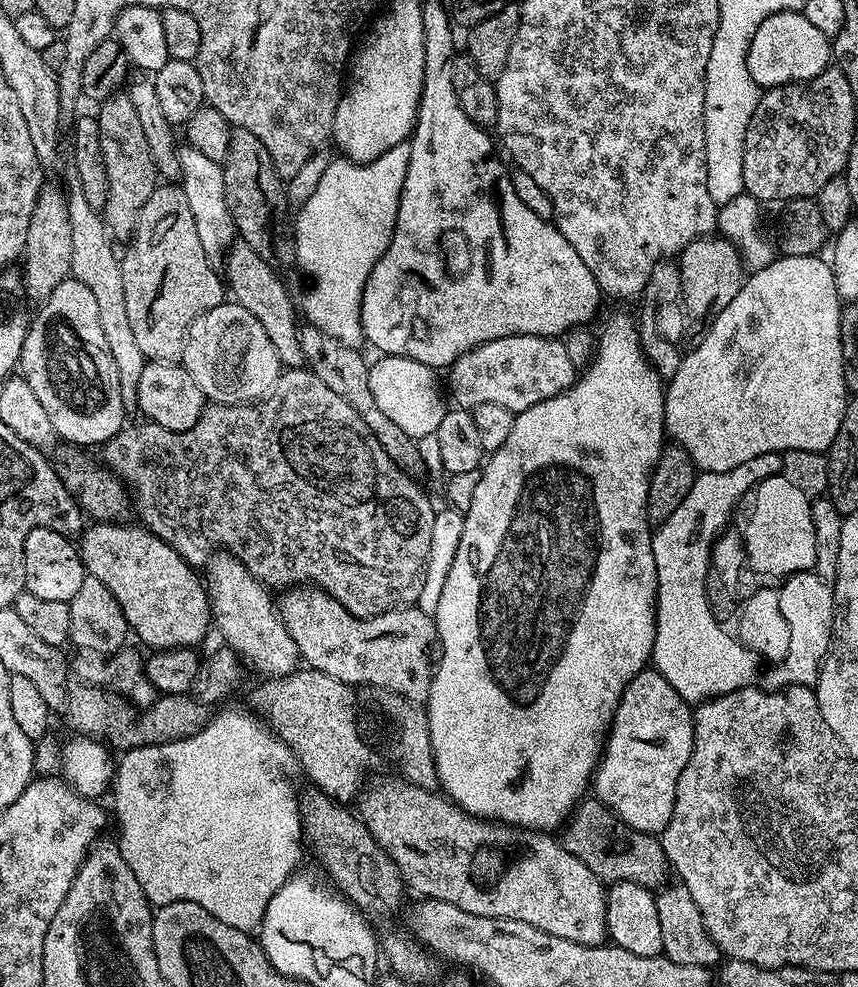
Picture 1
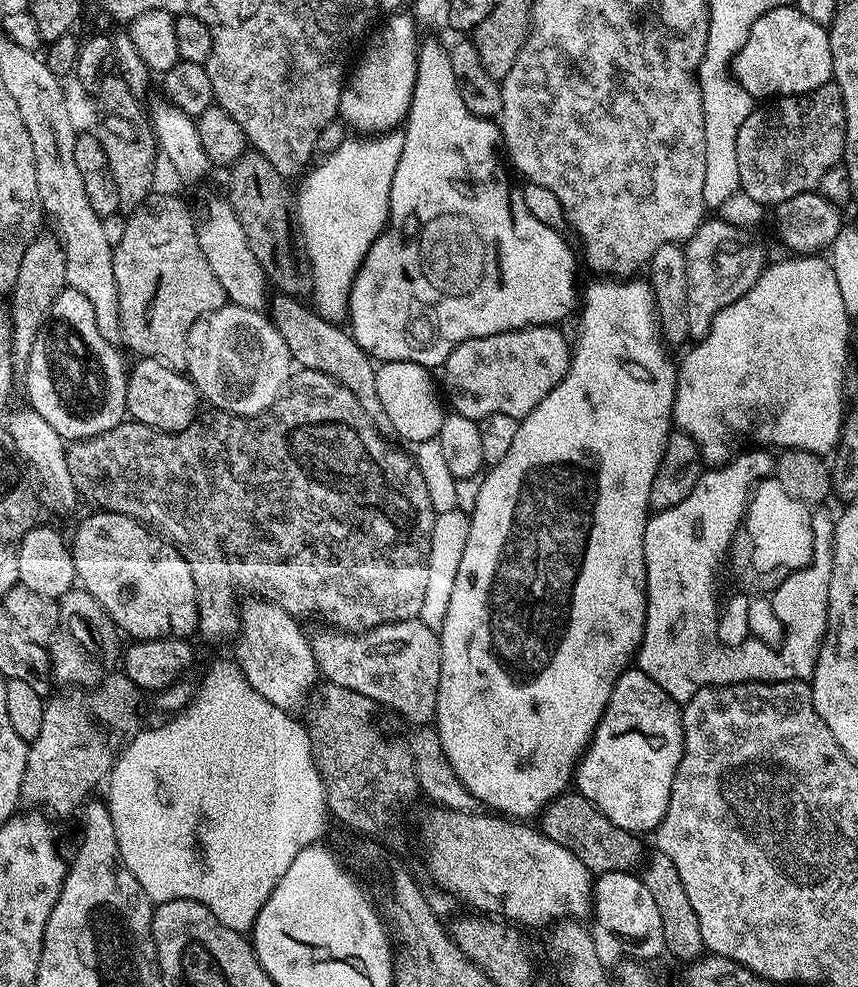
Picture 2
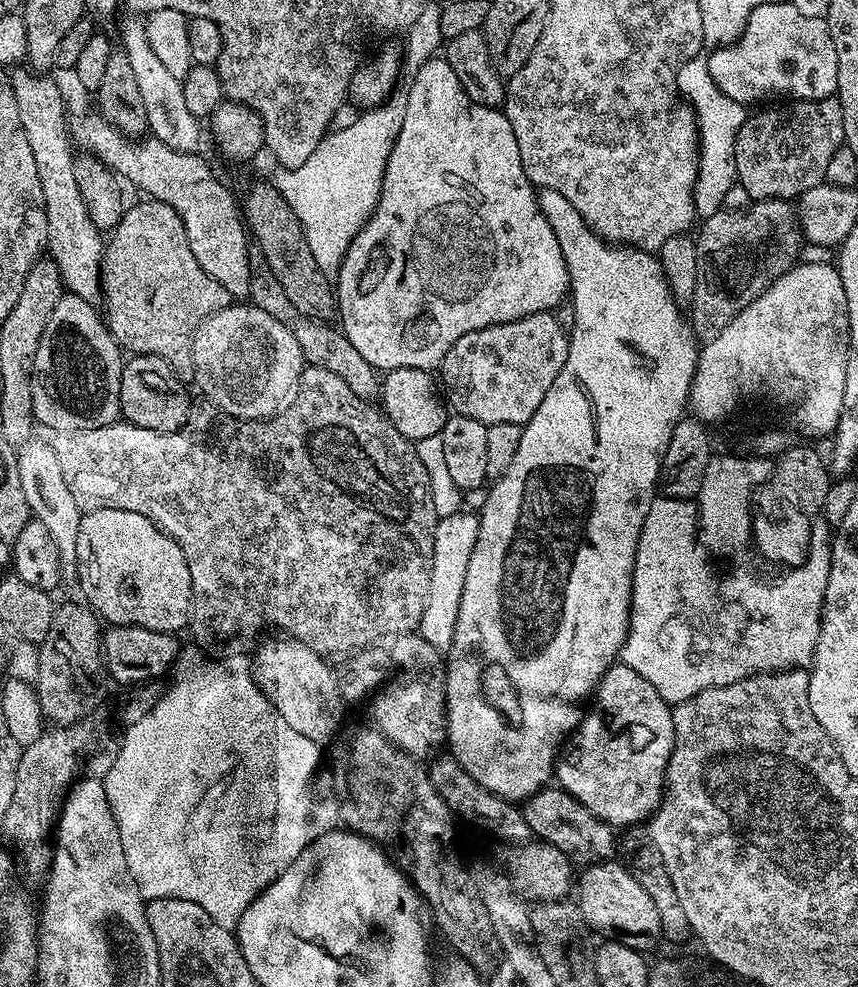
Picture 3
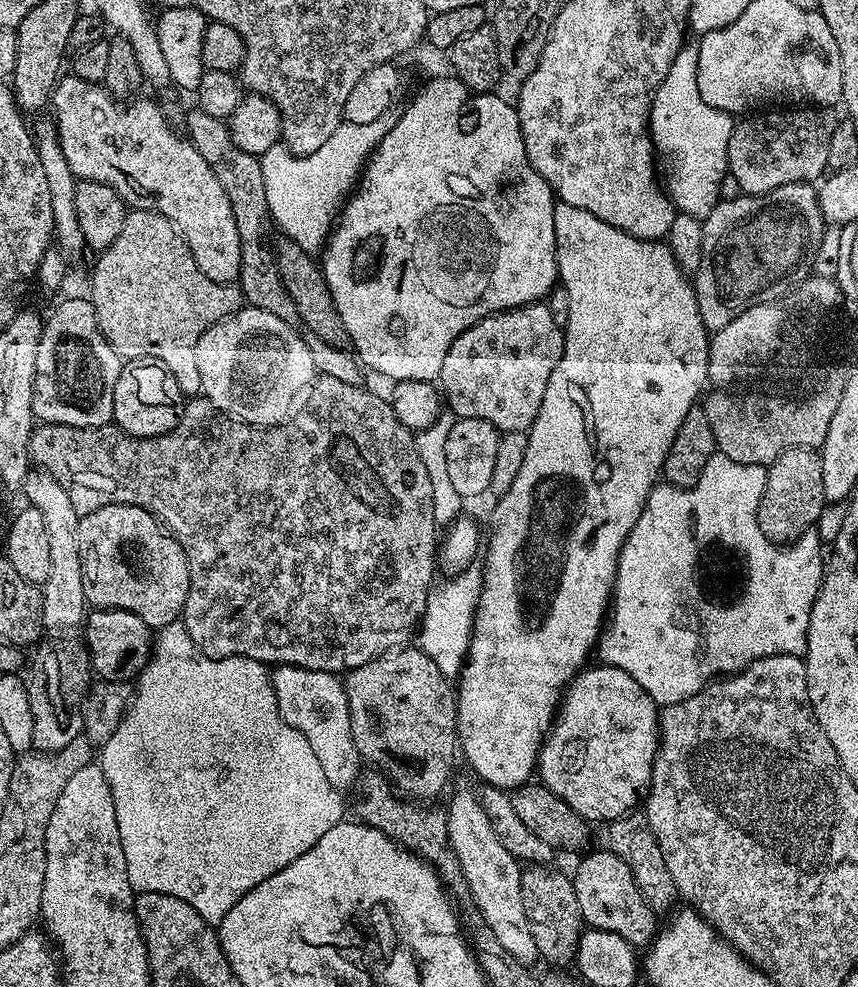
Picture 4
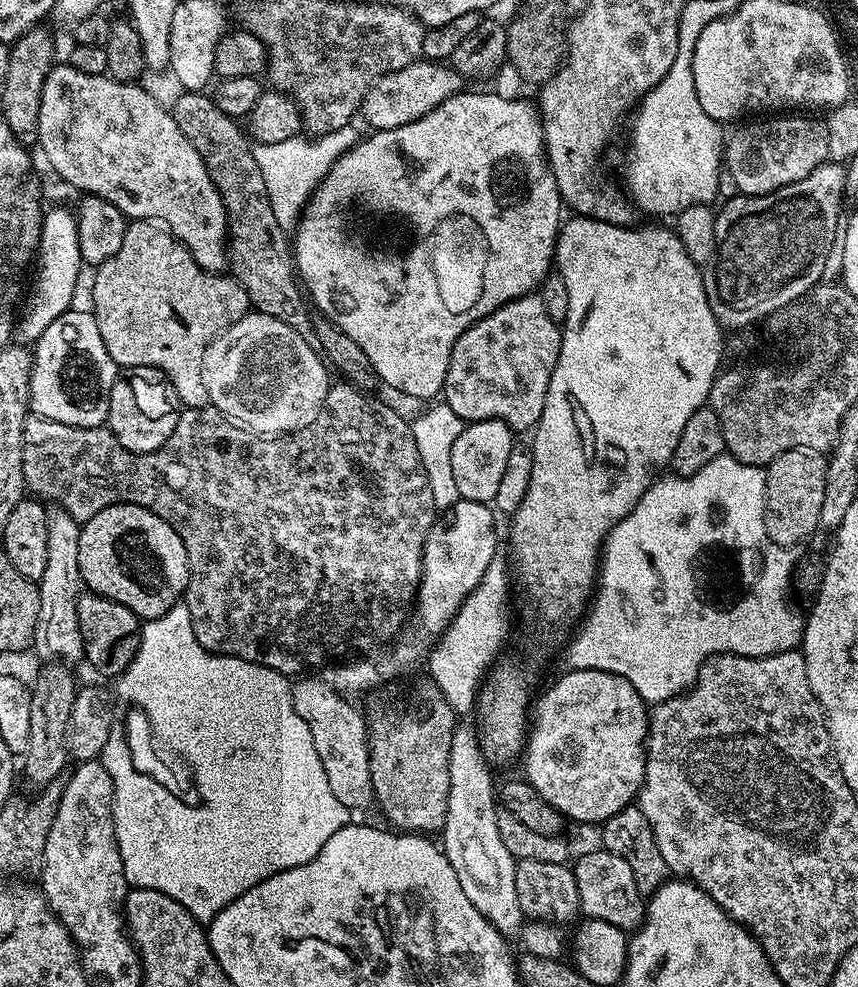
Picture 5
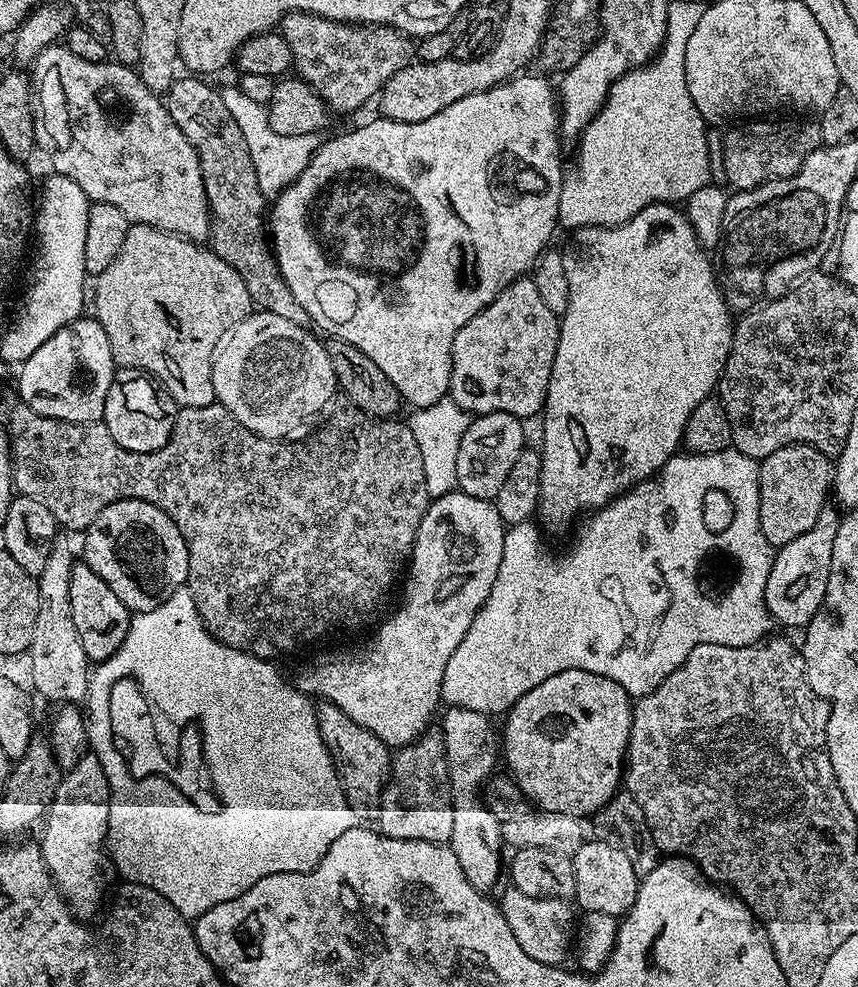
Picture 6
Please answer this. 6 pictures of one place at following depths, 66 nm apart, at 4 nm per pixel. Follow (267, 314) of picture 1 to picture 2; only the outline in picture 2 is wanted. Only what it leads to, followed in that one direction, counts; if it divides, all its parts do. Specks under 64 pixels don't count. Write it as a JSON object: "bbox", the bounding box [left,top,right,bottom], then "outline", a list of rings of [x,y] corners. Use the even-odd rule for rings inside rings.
{"bbox":[196,198,270,309],"outline":[[[227,198],[209,202],[204,217],[202,215],[199,217],[196,233],[198,246],[206,262],[210,262],[214,278],[222,282],[225,297],[243,308],[263,309],[270,300],[270,281],[262,270],[258,258],[254,258],[254,250],[250,250],[246,230],[242,230],[242,222],[238,222],[238,214],[234,214],[232,204]]]}

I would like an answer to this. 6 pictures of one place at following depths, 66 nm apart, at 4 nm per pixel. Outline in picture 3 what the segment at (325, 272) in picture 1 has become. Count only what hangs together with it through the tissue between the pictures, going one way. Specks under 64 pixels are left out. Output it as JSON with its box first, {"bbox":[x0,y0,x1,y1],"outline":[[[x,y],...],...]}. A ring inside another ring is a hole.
{"bbox":[274,87,407,273],"outline":[[[397,87],[387,102],[361,111],[354,126],[347,127],[346,130],[329,132],[318,146],[318,150],[314,150],[314,154],[310,154],[310,158],[306,158],[302,166],[277,171],[274,186],[298,218],[306,234],[310,254],[314,254],[314,262],[318,262],[320,269],[326,273],[339,272],[340,263],[344,261],[350,242],[354,242],[356,235],[364,229],[364,221],[371,218],[372,211],[376,209],[376,204],[380,200],[386,162],[398,138],[398,130],[402,130],[402,118],[406,118],[407,101],[407,87]]]}

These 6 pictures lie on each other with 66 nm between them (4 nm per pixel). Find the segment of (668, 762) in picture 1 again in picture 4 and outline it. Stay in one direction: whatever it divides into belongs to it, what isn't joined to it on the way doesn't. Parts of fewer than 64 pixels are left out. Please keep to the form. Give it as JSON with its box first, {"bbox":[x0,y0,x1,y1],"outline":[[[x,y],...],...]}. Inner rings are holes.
{"bbox":[538,663,660,822],"outline":[[[605,663],[600,668],[592,667],[585,667],[563,693],[556,719],[540,746],[538,780],[558,794],[566,806],[574,806],[583,820],[611,822],[633,811],[648,795],[656,751],[660,748],[660,712],[650,694],[626,670]]]}

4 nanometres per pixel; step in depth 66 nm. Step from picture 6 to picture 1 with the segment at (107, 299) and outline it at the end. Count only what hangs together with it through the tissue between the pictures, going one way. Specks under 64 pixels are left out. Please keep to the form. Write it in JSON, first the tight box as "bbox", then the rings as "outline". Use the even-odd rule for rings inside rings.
{"bbox":[120,182,226,364],"outline":[[[172,182],[161,183],[146,198],[146,206],[136,215],[136,227],[130,237],[129,246],[120,256],[122,286],[126,289],[126,315],[130,318],[130,327],[134,330],[134,342],[138,342],[142,354],[149,361],[163,360],[166,364],[177,363],[184,355],[184,333],[206,310],[225,303],[226,284],[221,273],[212,269],[213,261],[202,250],[201,239],[186,200],[186,194],[180,186]]]}

